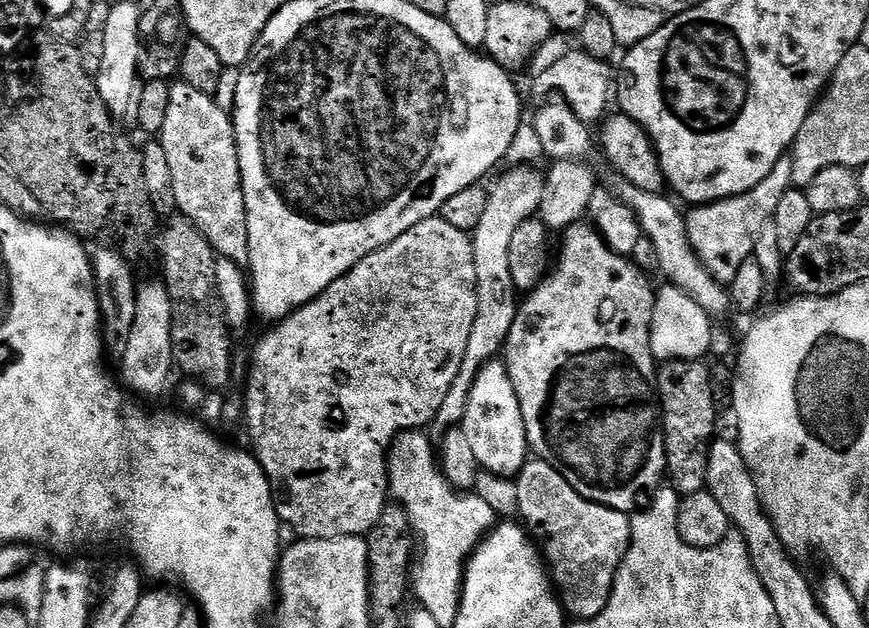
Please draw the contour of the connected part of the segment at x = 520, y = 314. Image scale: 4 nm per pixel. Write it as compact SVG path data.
M577 222L571 224L570 227L563 229L562 236L564 241L560 244L560 261L555 261L554 271L545 276L544 280L538 285L537 288L532 289L519 301L516 317L514 318L514 326L510 326L510 334L508 335L508 343L504 346L502 353L503 359L508 366L508 373L510 374L510 382L514 382L514 394L518 394L518 406L522 406L522 418L526 422L526 434L528 435L528 447L539 459L544 460L550 466L557 468L564 477L570 482L570 486L574 486L574 490L578 490L578 494L582 494L582 498L586 498L590 502L598 502L602 506L606 506L610 510L618 510L619 512L627 512L629 514L635 514L647 507L649 507L652 495L660 488L660 479L663 481L666 476L666 469L668 467L668 459L664 453L664 430L661 427L662 417L660 414L660 397L656 390L656 373L658 371L658 361L655 356L652 355L652 347L650 346L650 330L652 329L652 307L656 304L656 292L649 277L644 271L642 271L636 261L626 257L620 256L616 252L610 250L610 246L600 237L599 232L595 227L588 222Z

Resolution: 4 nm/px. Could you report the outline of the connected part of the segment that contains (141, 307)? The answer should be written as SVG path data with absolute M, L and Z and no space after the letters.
M163 279L148 280L145 284L143 281L137 287L134 326L130 326L130 338L124 347L122 359L124 361L120 364L118 376L122 381L123 387L129 393L137 392L140 396L160 396L163 394L164 387L168 384L168 379L171 378L172 372L174 373L174 361L172 359L172 299Z

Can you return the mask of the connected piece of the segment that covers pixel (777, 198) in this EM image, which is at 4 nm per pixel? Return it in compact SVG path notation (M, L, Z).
M791 155L784 157L772 169L758 186L754 186L749 192L743 192L737 196L728 196L724 200L715 200L713 204L701 204L693 207L686 216L686 230L690 238L690 246L698 254L710 274L721 284L728 286L738 268L751 256L763 266L769 263L774 257L771 247L756 250L756 243L760 235L772 223L772 215L778 210L778 202L782 202L782 194L786 194L789 188L793 187L791 178Z

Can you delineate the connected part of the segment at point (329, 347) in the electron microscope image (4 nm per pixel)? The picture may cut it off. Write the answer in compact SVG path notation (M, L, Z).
M437 214L418 222L418 226L410 226L406 234L394 238L394 242L362 258L345 276L338 277L321 296L314 297L309 304L297 308L269 327L272 329L257 342L256 349L252 352L252 373L248 376L248 389L244 392L244 400L242 399L242 416L245 421L248 419L251 451L278 493L276 513L287 527L289 524L297 532L297 537L306 540L325 540L339 536L367 537L374 522L378 522L390 496L387 451L400 433L423 429L423 424L431 425L435 421L442 401L446 399L446 394L450 394L450 386L454 386L454 378L458 378L458 370L462 370L462 358L466 358L466 346L470 343L470 329L474 326L476 315L478 273L474 271L472 237L469 233L450 226L450 222Z

